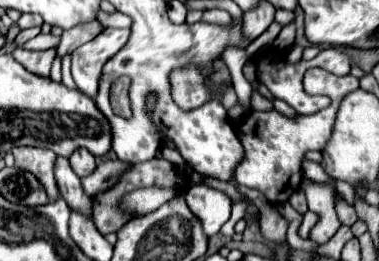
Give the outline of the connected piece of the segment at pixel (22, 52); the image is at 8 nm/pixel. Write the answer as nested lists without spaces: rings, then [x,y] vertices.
[[[19,48],[19,62],[39,74],[39,76],[45,76],[49,78],[51,76],[51,64],[55,60],[55,50],[43,50],[43,52],[31,52],[31,50],[25,50],[25,48]]]

